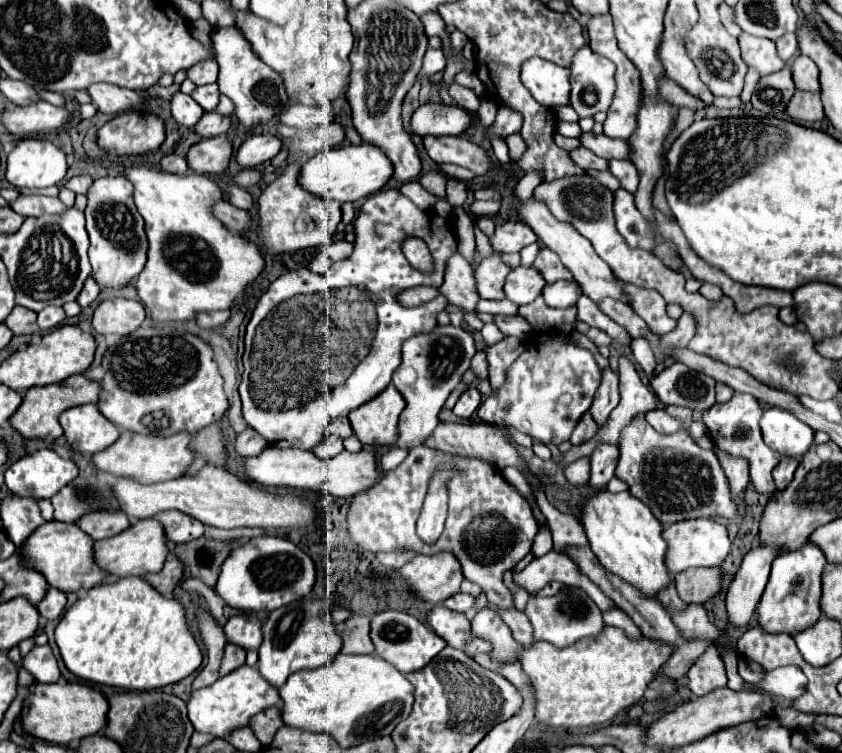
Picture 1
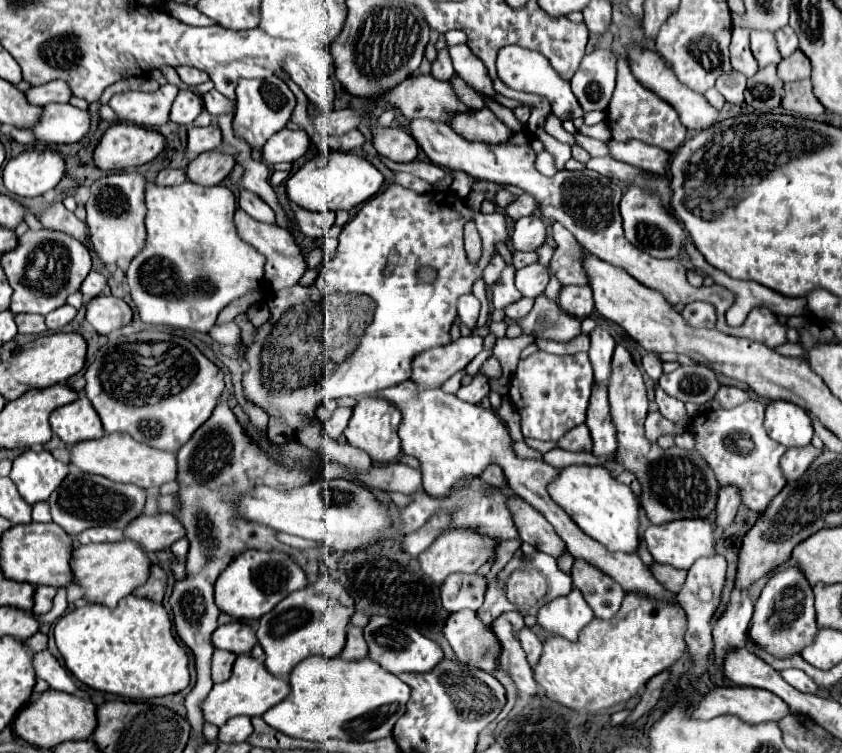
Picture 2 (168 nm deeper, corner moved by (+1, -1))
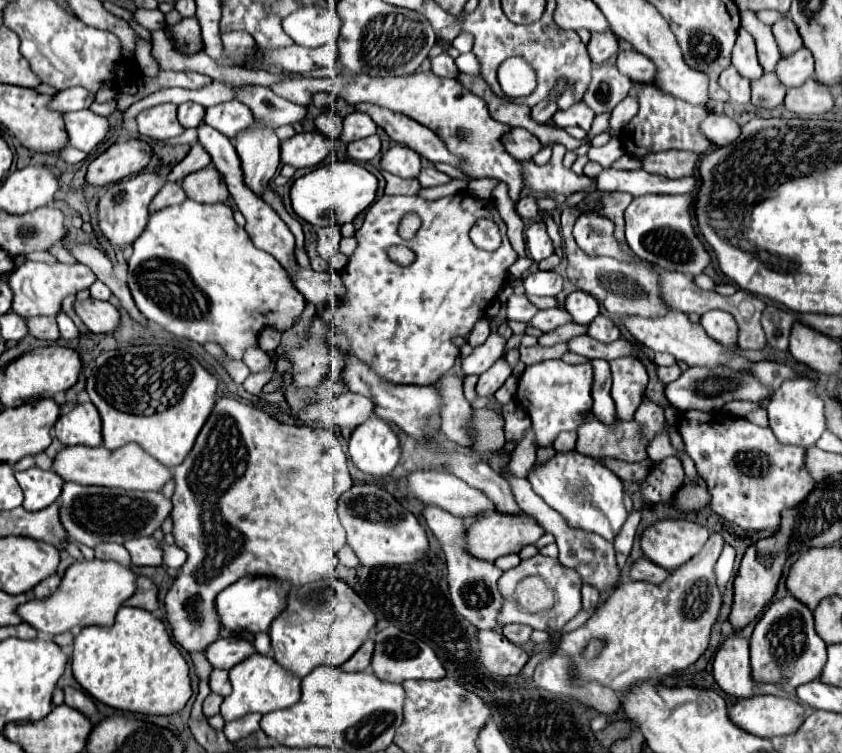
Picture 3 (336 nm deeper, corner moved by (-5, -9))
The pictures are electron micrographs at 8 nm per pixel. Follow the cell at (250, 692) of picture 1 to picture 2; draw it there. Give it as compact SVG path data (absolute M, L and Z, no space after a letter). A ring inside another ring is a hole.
M249 654L237 658L233 666L233 676L221 684L213 684L207 698L201 702L203 720L215 726L223 726L233 716L263 716L269 708L279 704L289 694L289 682L283 678L275 678L267 672L261 660L255 660Z

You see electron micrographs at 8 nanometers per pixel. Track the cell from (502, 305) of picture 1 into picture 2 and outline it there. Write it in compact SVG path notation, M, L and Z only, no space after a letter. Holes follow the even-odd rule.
M519 298L517 302L509 304L509 306L507 306L503 312L505 312L505 316L507 316L507 318L515 320L515 318L525 316L525 314L527 314L531 308L533 308L533 300L529 300L529 298Z

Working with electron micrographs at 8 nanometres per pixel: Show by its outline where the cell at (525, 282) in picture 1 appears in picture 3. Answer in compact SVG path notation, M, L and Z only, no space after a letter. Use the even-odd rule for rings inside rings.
M537 270L525 278L525 290L537 296L557 296L563 290L563 278L555 270Z

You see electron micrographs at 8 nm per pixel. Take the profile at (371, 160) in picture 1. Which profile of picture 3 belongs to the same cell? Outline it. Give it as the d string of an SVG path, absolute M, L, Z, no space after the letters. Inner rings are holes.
M347 160L319 166L309 174L297 178L291 186L291 204L295 214L313 226L341 226L345 222L353 222L353 218L375 200L375 192L377 178L361 164Z

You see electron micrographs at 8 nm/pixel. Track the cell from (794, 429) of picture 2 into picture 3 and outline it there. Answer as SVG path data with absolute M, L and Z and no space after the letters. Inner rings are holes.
M801 374L799 378L791 378L787 382L783 382L783 386L779 386L779 390L773 392L767 412L769 412L769 426L773 430L773 434L779 438L779 442L783 444L795 444L795 446L815 446L815 442L819 440L819 436L823 434L825 426L825 404L817 392L817 382L805 374Z

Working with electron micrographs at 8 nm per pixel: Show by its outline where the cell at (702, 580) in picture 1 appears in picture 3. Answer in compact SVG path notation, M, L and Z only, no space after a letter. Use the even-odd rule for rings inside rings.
M639 558L637 562L633 562L631 572L629 572L631 580L643 580L643 582L653 582L653 584L661 584L667 576L669 576L667 570L663 570L661 566L655 566L647 558Z

